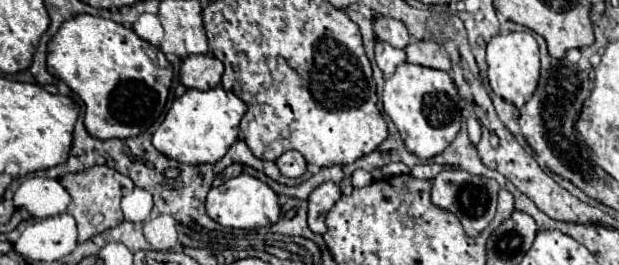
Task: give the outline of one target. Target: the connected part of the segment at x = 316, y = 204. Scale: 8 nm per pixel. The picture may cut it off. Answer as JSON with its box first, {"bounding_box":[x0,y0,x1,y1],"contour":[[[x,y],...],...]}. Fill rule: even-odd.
{"bounding_box":[307,182,341,234],"contour":[[[323,182],[321,186],[317,186],[311,192],[311,196],[307,200],[309,200],[309,228],[313,232],[317,232],[317,234],[327,232],[325,218],[339,198],[341,198],[341,190],[333,182]]]}

